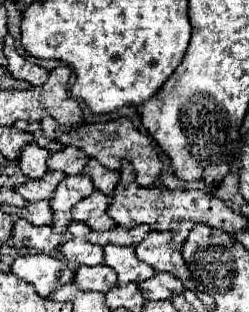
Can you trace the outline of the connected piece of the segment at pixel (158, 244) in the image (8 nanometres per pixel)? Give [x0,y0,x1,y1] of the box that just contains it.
[136,232,190,280]

